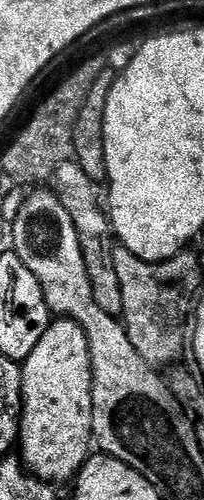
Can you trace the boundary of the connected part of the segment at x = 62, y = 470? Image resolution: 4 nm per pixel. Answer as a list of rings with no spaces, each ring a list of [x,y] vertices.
[[[57,319],[49,324],[43,339],[35,343],[35,351],[21,365],[19,456],[25,468],[41,481],[72,482],[89,460],[93,444],[93,364],[89,340],[79,323]]]

